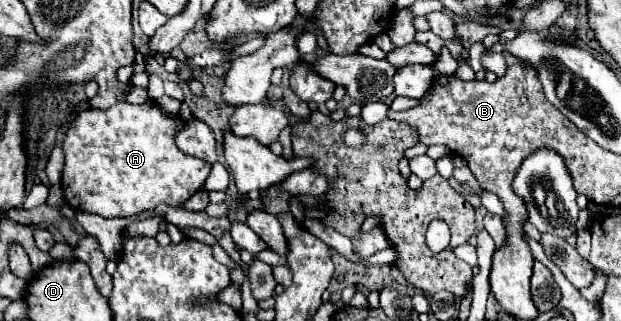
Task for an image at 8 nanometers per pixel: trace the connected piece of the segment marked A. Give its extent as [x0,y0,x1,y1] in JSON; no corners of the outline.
[61,100,211,218]

